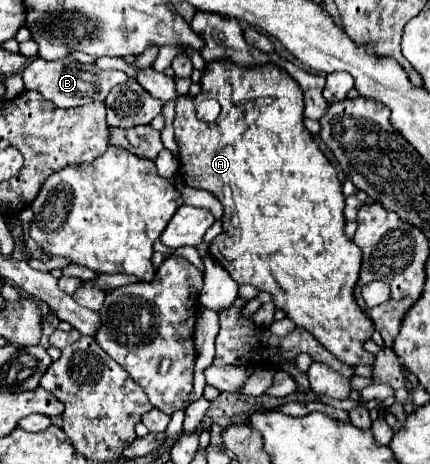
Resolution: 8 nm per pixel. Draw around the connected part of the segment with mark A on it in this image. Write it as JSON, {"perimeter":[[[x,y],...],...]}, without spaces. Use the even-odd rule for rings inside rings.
{"perimeter":[[[211,61],[205,65],[203,69],[203,77],[201,77],[201,93],[197,97],[179,97],[177,105],[175,105],[175,119],[173,119],[173,129],[175,129],[175,141],[179,145],[181,151],[181,177],[189,187],[195,189],[205,189],[209,193],[213,193],[221,205],[223,205],[223,231],[219,237],[215,237],[209,245],[209,255],[213,259],[217,259],[229,273],[231,277],[237,281],[239,285],[249,284],[261,291],[269,291],[273,295],[273,301],[277,305],[277,309],[283,309],[287,313],[287,317],[291,321],[295,321],[297,327],[307,329],[319,343],[323,343],[327,349],[331,349],[331,353],[339,359],[343,359],[343,363],[355,367],[355,365],[373,365],[375,357],[371,353],[367,353],[363,349],[363,343],[367,339],[371,339],[371,331],[373,323],[371,319],[359,309],[359,305],[355,303],[353,297],[353,287],[359,279],[359,269],[361,269],[361,251],[359,247],[345,237],[345,217],[343,217],[343,207],[345,207],[345,197],[341,193],[341,183],[337,179],[337,171],[335,167],[329,163],[329,159],[321,153],[319,145],[313,141],[311,133],[305,129],[303,125],[303,93],[299,83],[285,73],[285,69],[275,67],[273,63],[265,63],[265,65],[255,65],[255,67],[239,67],[231,61]],[[203,99],[217,99],[221,105],[221,113],[217,117],[217,121],[213,123],[203,123],[195,117],[195,107],[203,101]]]}

